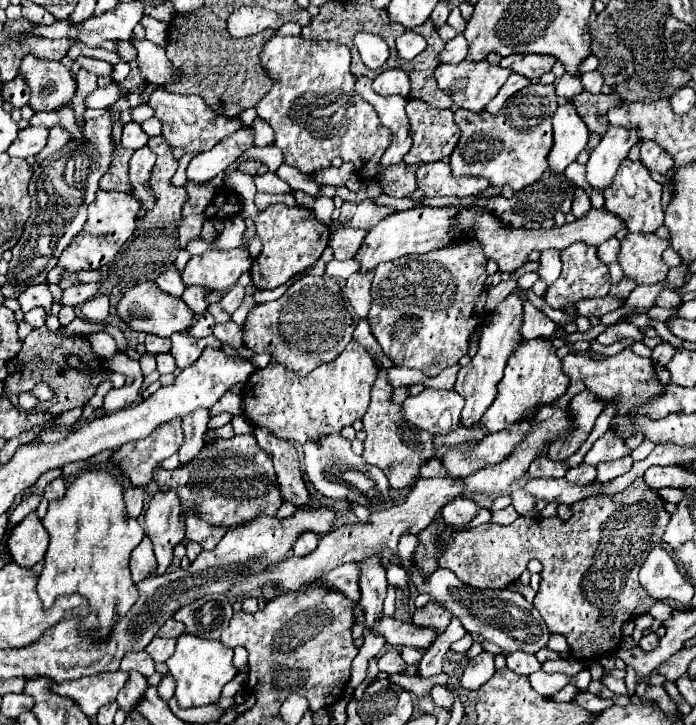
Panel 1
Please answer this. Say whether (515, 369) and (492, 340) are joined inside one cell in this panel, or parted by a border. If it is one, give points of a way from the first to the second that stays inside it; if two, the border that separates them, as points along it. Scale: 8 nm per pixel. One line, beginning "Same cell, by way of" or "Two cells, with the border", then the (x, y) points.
Two cells, with the border (477, 425), (482, 414), (486, 412), (490, 404), (494, 403), (497, 385), (503, 378), (504, 368), (506, 368), (510, 356), (523, 341)

